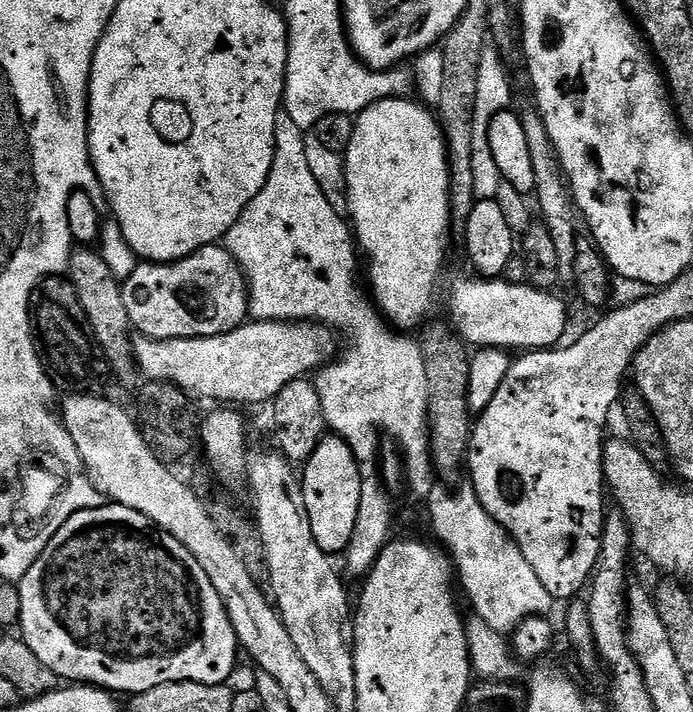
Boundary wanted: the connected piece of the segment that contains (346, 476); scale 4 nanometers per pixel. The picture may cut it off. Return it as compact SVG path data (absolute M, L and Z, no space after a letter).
M326 434L318 442L314 454L304 461L302 465L302 479L300 489L306 502L306 514L310 518L310 534L314 534L314 542L330 558L347 553L350 546L350 538L354 538L354 526L358 522L358 505L362 502L362 474L360 464L354 458L354 454L343 440L335 434Z

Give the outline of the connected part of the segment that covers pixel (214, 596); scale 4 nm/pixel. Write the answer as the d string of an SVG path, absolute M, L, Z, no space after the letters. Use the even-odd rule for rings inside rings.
M105 502L98 508L80 508L73 516L69 516L66 523L61 524L59 530L52 533L52 537L40 549L40 557L34 562L34 566L30 566L27 574L19 580L18 587L22 598L19 635L24 644L34 650L34 655L43 664L50 666L50 670L54 670L61 681L71 682L76 686L102 688L113 694L135 694L182 682L228 684L231 681L232 671L236 668L236 652L239 653L241 647L218 590L214 590L210 578L206 578L206 570L202 570L198 558L194 558L194 554L190 554L190 550L186 550L186 546L182 546L178 538L162 531L154 522L150 522L150 518L146 518L146 514L138 514L138 510L130 510L111 502Z

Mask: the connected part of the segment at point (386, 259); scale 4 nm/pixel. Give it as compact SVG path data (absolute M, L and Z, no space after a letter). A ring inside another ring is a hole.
M412 98L378 102L355 117L356 129L354 130L354 138L350 138L348 151L343 153L344 183L348 198L346 212L350 217L351 227L354 229L354 239L359 251L362 253L363 259L366 261L366 284L370 289L371 299L374 301L376 307L380 309L384 319L388 321L389 325L395 326L400 330L412 330L408 328L416 327L419 329L429 319L429 317L427 318L428 311L431 310L432 303L436 300L436 283L439 282L440 275L444 272L444 259L448 256L448 236L450 237L450 229L452 227L448 145L444 142L444 130L439 119L433 113L431 116L427 111L431 112L423 103L417 102Z

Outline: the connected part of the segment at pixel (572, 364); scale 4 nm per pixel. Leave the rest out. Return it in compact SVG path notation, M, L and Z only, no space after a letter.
M528 350L524 356L513 359L510 370L498 386L494 394L494 402L486 406L484 412L479 413L472 430L472 441L468 444L468 458L466 461L466 472L470 477L472 489L478 494L482 506L495 518L499 524L512 535L512 541L526 554L526 562L530 562L534 574L538 574L538 579L546 590L550 590L553 601L571 601L580 591L583 593L589 587L590 581L596 570L596 563L600 557L600 535L604 533L604 496L606 500L606 485L604 483L604 446L606 435L604 427L608 424L608 415L612 412L612 407L621 399L620 387L624 384L624 375L629 375L633 367L628 360L588 360L588 356L555 356L551 350Z

